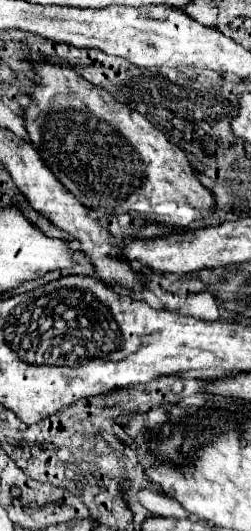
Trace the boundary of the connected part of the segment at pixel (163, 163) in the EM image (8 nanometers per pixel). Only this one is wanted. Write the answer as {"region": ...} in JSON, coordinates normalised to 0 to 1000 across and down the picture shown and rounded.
{"region":[[[131,119],[131,130],[155,145],[155,160],[116,179],[124,194],[92,202],[108,254],[171,307],[251,348],[267,348],[267,356],[283,356],[283,367],[299,367],[323,386],[426,405],[506,401],[530,412],[705,420],[729,427],[753,427],[785,412],[841,409],[841,394],[857,394],[849,367],[777,333],[729,281],[673,269],[562,213],[458,190],[418,168],[363,160],[291,130],[155,119]]]}

